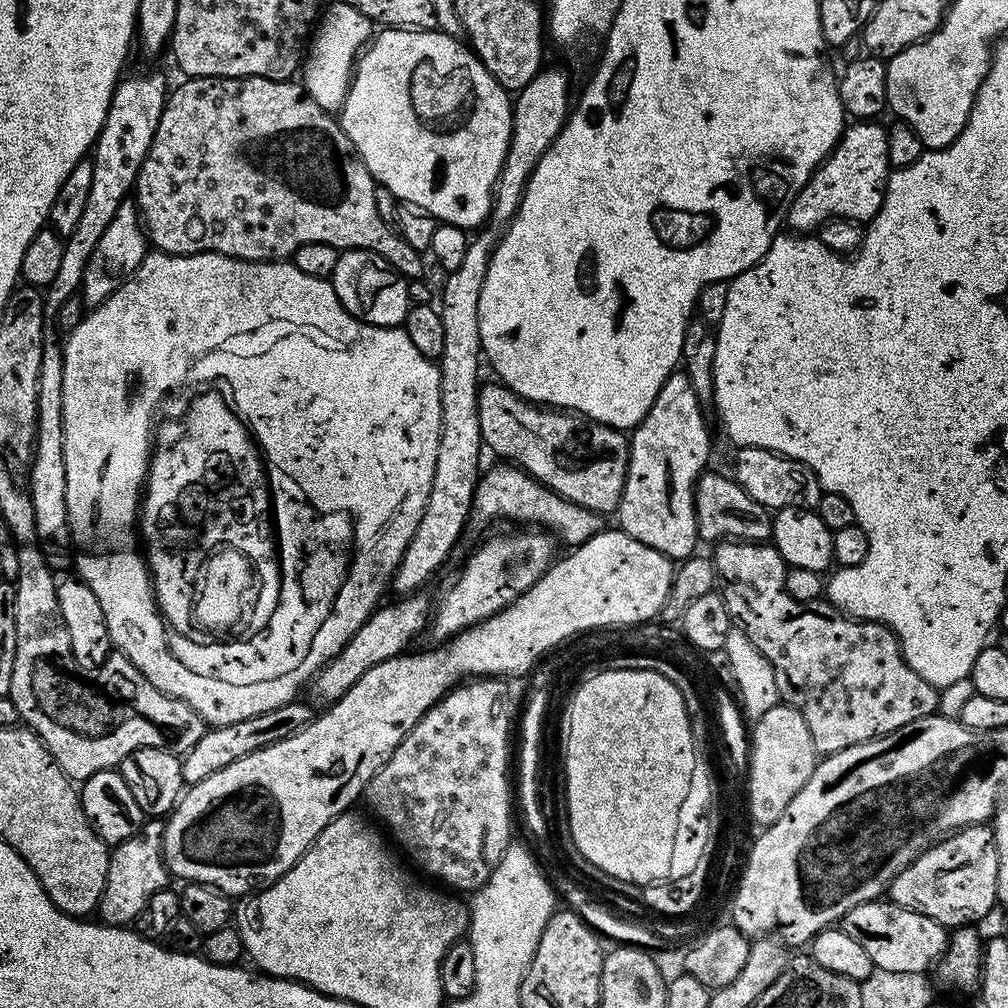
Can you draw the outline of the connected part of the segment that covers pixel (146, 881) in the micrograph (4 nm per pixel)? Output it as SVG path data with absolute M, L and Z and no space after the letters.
M152 818L130 839L123 840L109 851L106 886L98 905L99 919L105 924L131 925L138 914L142 914L146 902L169 884L170 873L164 864L164 824Z

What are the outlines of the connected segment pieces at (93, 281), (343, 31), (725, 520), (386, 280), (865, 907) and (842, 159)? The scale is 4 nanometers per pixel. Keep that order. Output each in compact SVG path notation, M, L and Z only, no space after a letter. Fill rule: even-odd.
M126 202L118 206L118 214L114 214L114 222L106 226L106 234L98 241L98 246L94 246L94 254L86 266L86 274L80 283L79 296L84 299L85 309L91 310L98 307L114 290L118 290L128 281L128 277L133 276L140 268L140 263L150 251L150 241L142 227L140 213L132 202Z
M346 2L332 4L329 8L327 5L323 9L314 32L314 39L302 64L302 76L304 72L302 83L310 98L314 98L314 102L318 102L318 106L322 106L326 113L336 114L343 108L348 86L354 75L354 65L362 49L369 43L373 32L374 25L366 18L366 14L362 14Z
M705 470L696 481L696 534L701 541L750 540L764 542L772 534L773 513L762 507L731 475Z
M350 248L341 251L338 266L334 266L330 277L334 294L351 316L357 316L362 322L394 328L403 325L410 307L408 302L408 280L393 270L390 262L365 248Z
M888 898L862 902L862 906L846 910L838 926L848 937L854 938L854 942L858 942L866 954L870 954L873 965L882 971L927 973L945 952L950 937L949 929L925 912L903 908Z
M852 122L845 127L832 155L816 169L788 207L786 224L793 233L812 234L829 220L870 222L878 214L888 185L890 165L885 125L880 122Z

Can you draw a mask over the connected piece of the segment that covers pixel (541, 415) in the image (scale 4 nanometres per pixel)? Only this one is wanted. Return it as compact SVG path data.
M499 382L481 383L478 389L478 426L483 447L501 461L529 472L540 484L554 490L562 498L601 514L615 513L620 507L622 490L628 477L629 437L619 428L611 428L599 420L589 420L571 410L557 410L521 400Z

